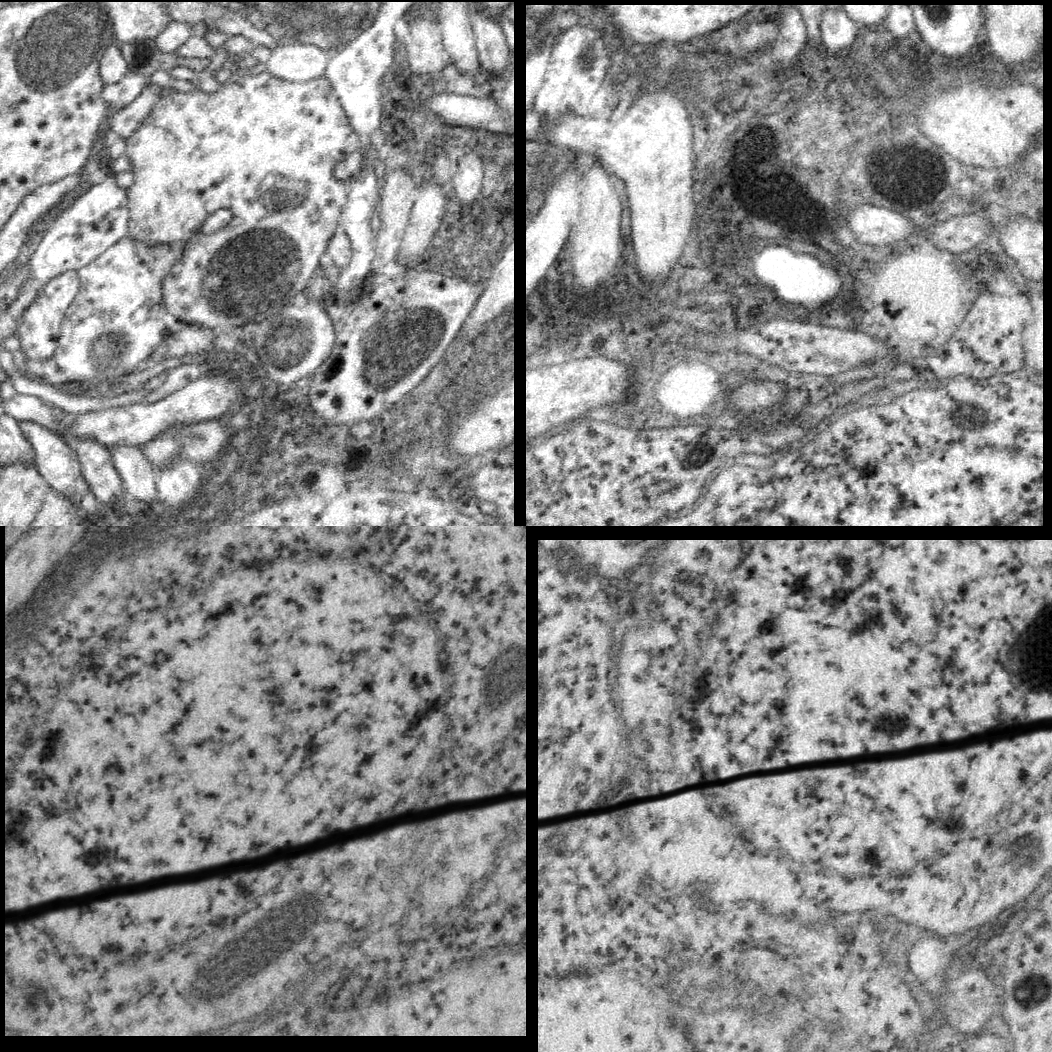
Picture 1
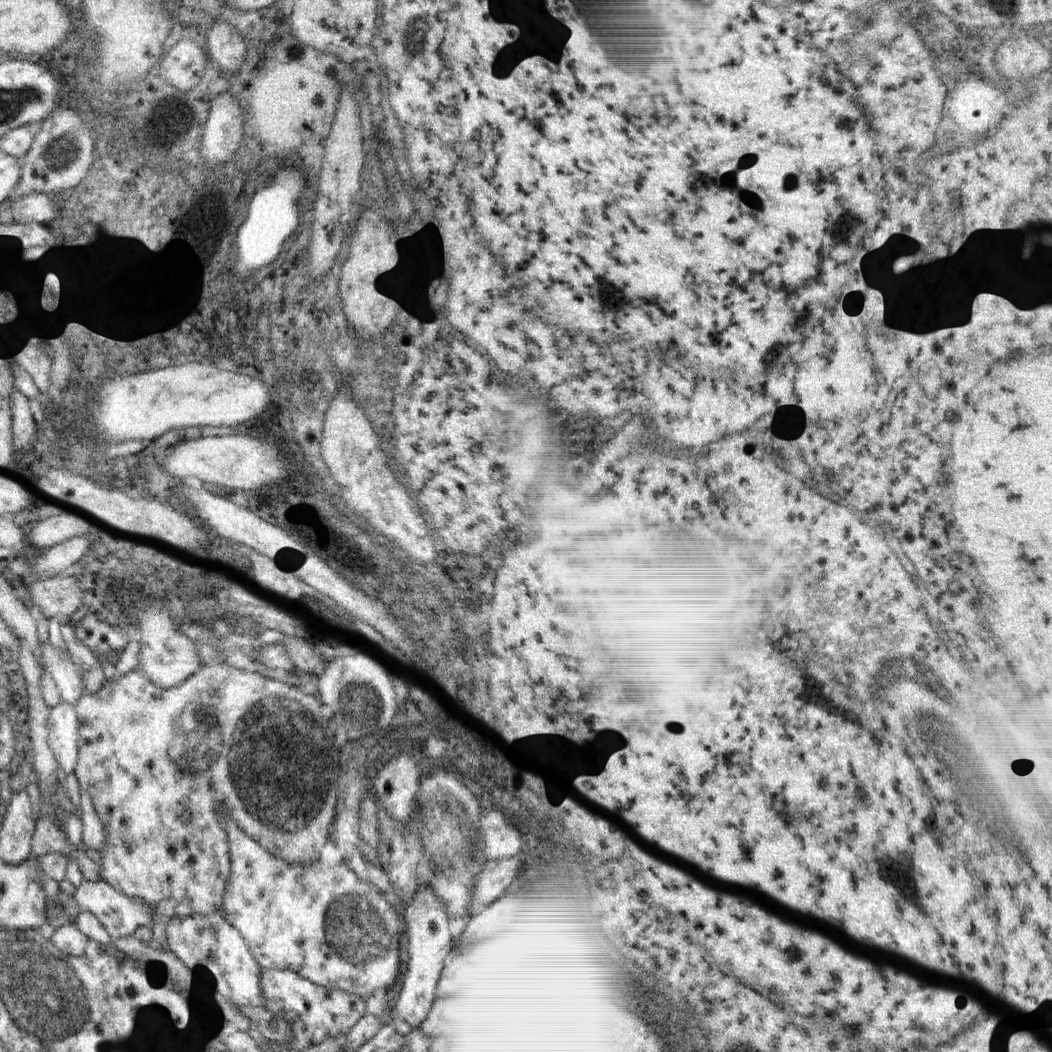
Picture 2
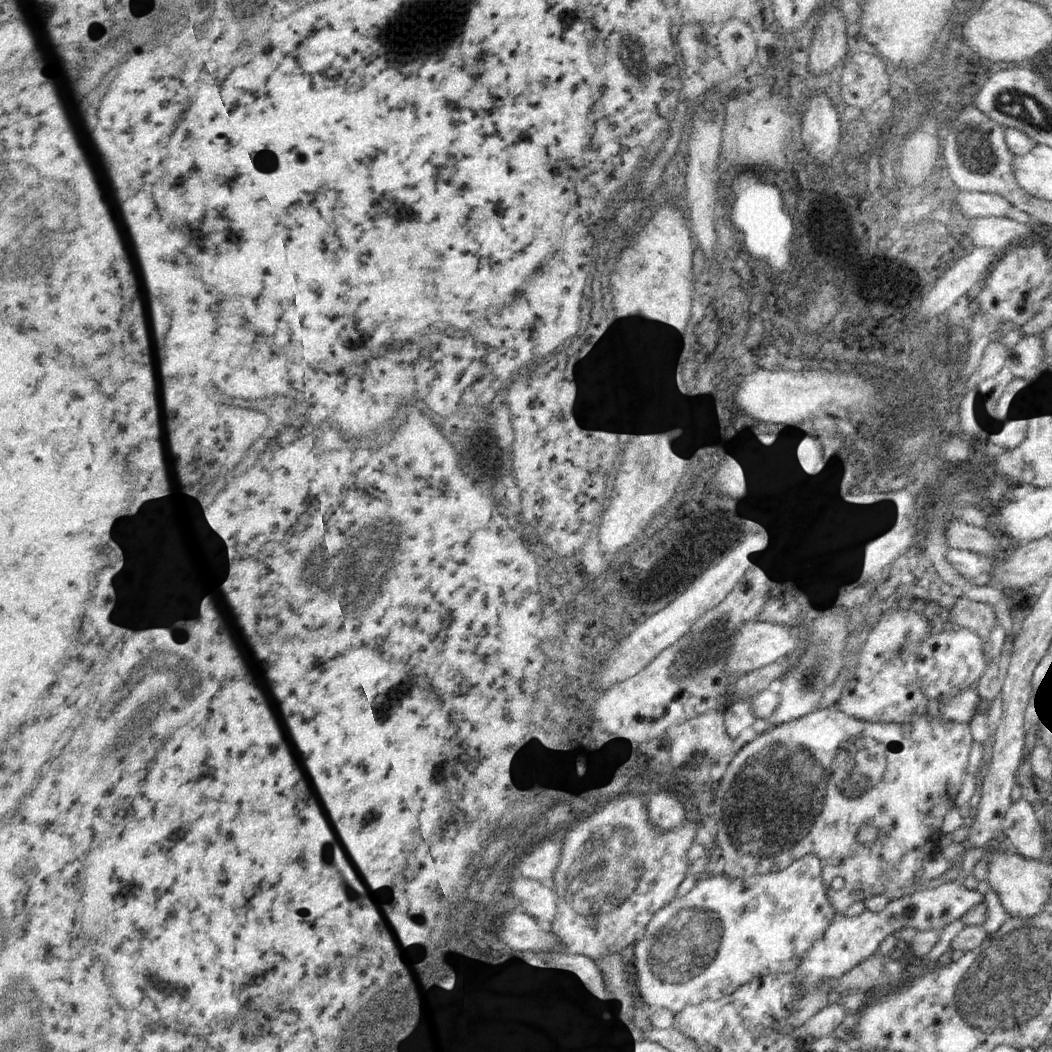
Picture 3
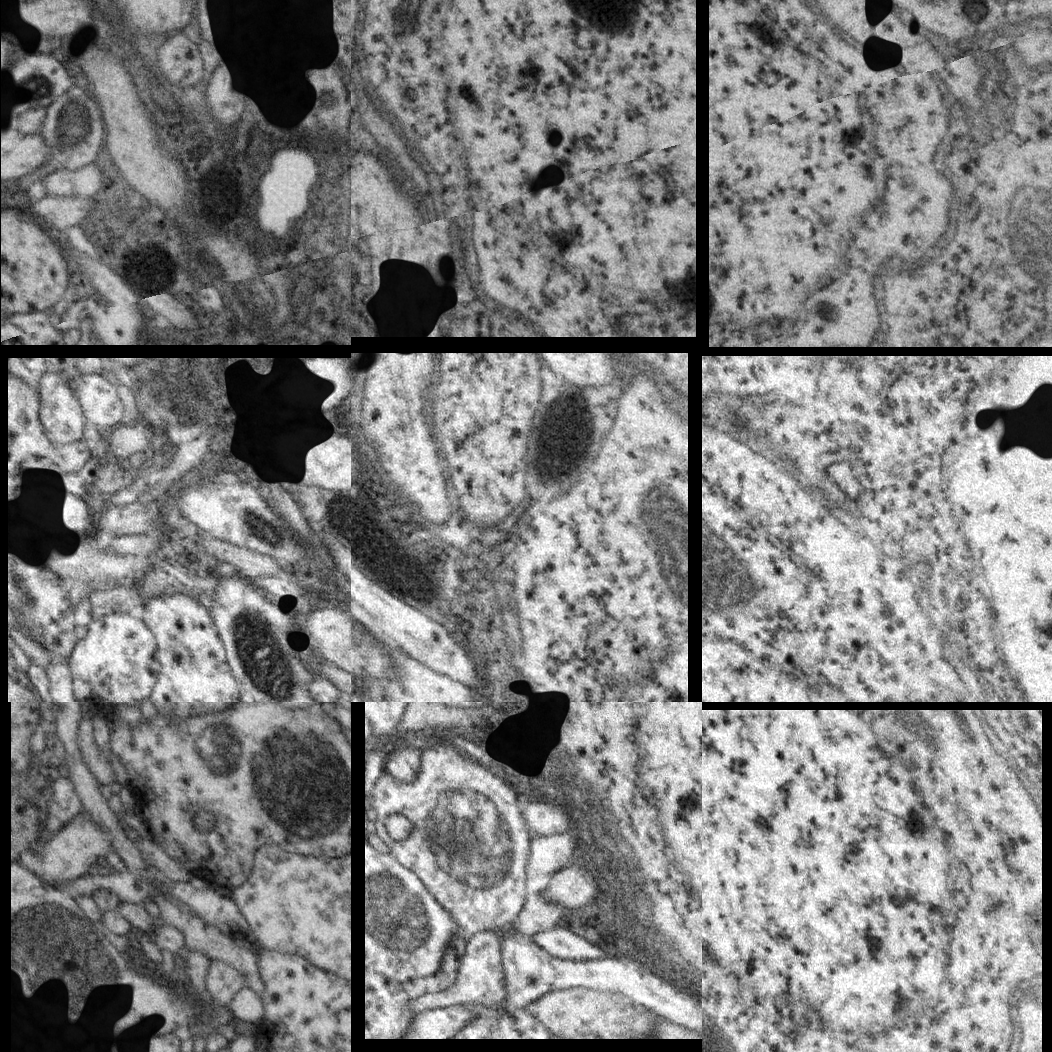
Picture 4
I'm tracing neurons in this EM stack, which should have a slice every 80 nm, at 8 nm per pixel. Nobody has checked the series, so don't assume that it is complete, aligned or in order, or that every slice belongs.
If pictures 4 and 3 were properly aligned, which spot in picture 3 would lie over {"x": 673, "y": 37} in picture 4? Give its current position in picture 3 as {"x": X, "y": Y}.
{"x": 349, "y": 63}

